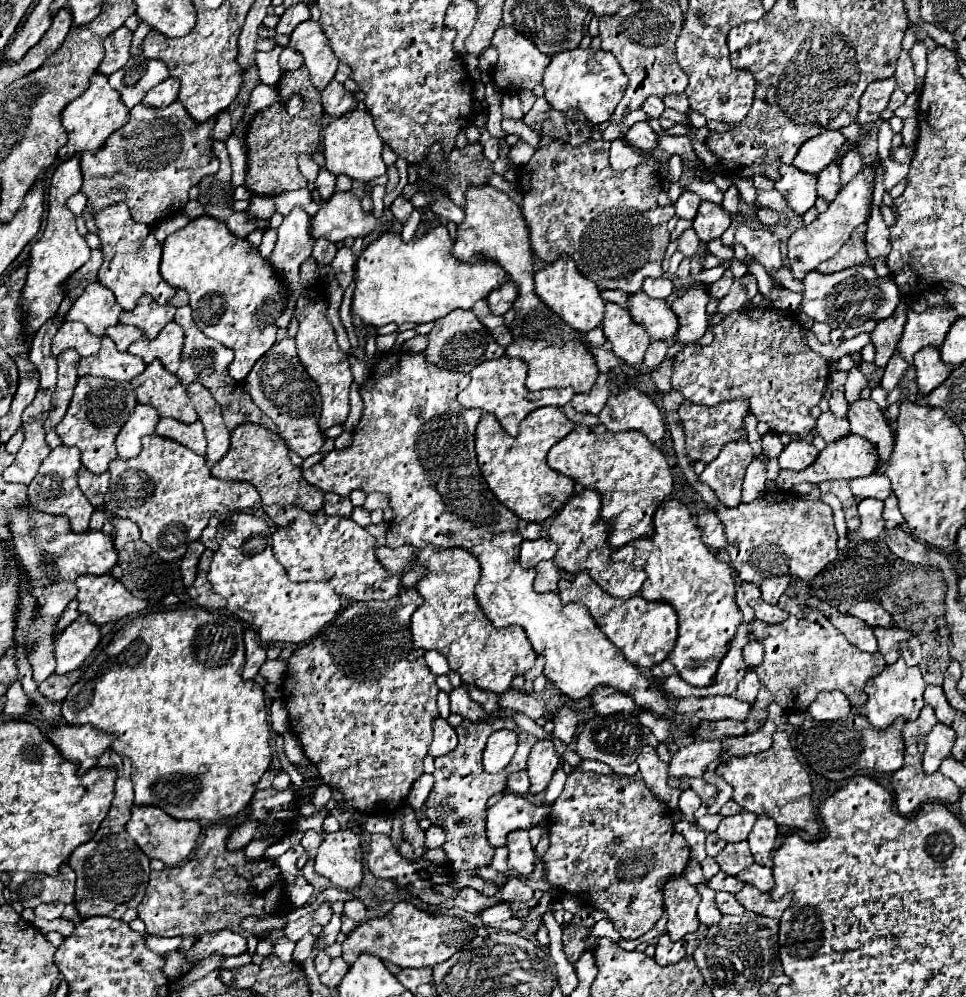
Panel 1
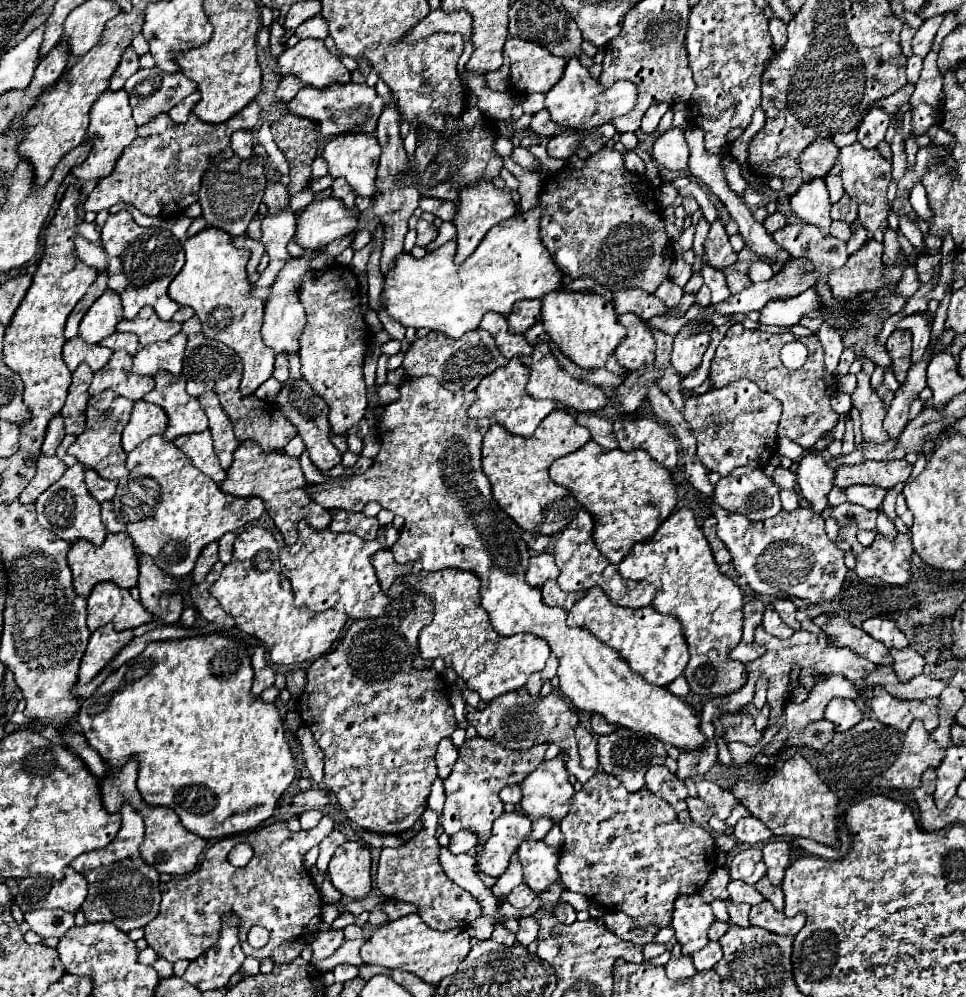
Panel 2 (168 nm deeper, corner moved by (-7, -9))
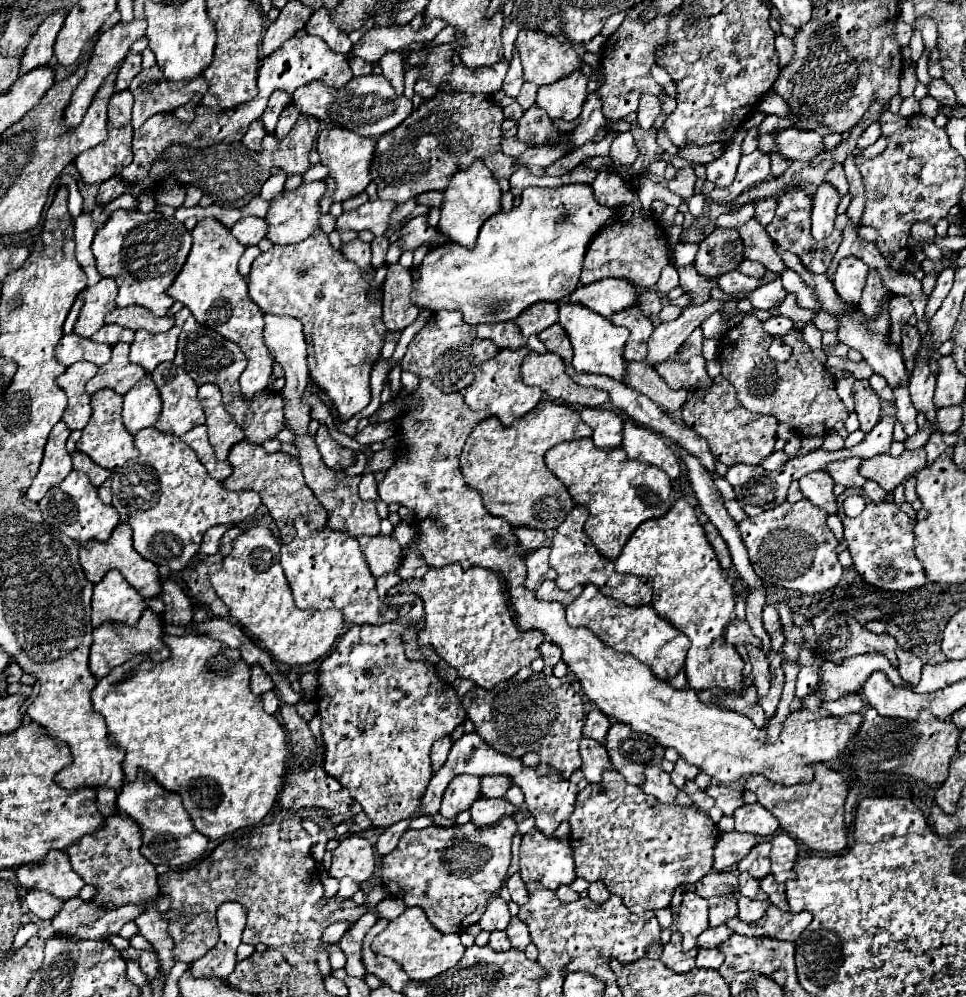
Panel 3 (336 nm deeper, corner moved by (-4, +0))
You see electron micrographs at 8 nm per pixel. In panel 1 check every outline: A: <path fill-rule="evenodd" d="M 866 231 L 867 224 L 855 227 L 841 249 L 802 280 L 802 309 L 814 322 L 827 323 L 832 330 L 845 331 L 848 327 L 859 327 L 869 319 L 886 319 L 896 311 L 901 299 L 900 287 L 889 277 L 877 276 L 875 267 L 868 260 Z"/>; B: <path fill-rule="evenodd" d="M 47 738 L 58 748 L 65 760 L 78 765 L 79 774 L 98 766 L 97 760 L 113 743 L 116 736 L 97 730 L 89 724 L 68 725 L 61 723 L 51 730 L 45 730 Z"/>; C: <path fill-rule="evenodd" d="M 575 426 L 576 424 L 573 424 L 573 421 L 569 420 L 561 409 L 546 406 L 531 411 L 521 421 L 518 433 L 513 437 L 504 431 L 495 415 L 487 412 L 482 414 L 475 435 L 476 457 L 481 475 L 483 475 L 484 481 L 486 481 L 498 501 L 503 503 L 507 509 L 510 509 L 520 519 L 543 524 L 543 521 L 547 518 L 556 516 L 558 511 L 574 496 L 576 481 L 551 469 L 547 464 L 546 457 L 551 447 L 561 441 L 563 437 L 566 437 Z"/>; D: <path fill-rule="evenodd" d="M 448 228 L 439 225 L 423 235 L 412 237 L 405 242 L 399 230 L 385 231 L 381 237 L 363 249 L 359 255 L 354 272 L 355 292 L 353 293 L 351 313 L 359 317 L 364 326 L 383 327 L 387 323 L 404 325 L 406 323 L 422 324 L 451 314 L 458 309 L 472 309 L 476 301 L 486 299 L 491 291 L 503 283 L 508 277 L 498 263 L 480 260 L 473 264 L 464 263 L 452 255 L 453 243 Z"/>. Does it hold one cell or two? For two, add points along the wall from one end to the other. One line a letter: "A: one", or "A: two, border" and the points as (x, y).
A: two, border (869, 262), (854, 265), (834, 273), (824, 273), (815, 270)
B: one
C: one
D: one

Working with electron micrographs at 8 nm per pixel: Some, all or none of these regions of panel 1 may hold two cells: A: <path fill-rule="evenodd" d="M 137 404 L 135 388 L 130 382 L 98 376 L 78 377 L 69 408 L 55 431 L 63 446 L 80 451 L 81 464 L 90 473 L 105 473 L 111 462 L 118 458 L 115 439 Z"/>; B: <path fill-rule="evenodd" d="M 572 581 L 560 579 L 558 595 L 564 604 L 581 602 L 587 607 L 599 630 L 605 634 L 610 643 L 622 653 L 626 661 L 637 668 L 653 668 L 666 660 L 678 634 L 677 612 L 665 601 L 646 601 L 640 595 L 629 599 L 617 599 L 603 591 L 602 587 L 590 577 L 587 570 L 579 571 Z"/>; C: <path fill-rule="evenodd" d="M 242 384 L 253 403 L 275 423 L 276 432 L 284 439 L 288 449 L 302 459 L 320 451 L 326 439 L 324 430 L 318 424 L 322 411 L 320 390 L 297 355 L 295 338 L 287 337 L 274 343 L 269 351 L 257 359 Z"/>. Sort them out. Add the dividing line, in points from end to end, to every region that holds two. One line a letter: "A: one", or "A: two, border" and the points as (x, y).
A: one
B: one
C: one

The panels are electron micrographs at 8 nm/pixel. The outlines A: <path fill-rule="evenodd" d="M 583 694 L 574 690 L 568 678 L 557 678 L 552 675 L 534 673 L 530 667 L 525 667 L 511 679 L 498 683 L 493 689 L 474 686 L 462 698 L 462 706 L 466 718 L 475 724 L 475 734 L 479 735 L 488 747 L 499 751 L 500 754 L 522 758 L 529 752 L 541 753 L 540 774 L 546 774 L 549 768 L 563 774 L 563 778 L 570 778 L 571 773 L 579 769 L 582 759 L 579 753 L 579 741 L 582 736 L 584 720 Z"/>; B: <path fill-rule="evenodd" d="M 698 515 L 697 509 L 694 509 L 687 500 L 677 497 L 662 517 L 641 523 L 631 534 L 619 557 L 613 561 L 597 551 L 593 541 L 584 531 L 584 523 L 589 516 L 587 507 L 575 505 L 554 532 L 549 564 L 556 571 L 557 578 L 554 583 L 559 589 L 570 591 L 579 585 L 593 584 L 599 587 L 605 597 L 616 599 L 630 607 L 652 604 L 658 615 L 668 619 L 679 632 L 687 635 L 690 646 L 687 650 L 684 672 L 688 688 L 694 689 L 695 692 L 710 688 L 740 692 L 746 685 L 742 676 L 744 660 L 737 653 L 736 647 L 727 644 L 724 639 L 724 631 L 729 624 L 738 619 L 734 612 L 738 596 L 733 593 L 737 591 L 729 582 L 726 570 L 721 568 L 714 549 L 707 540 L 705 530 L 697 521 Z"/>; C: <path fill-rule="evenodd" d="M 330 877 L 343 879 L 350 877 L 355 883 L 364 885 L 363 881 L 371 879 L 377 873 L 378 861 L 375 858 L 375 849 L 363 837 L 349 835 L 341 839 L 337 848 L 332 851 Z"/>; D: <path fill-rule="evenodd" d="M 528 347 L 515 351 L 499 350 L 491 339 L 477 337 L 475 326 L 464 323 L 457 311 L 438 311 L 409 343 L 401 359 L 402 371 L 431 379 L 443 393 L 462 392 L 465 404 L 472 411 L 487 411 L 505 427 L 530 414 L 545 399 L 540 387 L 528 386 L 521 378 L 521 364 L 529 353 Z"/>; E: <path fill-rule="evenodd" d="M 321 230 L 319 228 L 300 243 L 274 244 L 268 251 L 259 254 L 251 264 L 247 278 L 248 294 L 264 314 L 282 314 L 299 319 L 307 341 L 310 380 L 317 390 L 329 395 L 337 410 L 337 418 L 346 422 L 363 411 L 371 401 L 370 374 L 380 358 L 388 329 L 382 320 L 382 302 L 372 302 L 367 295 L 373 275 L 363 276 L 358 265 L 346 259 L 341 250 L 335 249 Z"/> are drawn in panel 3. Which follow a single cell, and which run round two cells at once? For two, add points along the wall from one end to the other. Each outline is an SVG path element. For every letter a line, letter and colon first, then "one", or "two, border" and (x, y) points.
A: one
B: two, border (613, 561), (613, 567), (619, 572), (646, 576), (650, 580), (652, 585), (651, 603)
C: one
D: two, border (500, 350), (474, 370), (473, 379), (463, 392)
E: one

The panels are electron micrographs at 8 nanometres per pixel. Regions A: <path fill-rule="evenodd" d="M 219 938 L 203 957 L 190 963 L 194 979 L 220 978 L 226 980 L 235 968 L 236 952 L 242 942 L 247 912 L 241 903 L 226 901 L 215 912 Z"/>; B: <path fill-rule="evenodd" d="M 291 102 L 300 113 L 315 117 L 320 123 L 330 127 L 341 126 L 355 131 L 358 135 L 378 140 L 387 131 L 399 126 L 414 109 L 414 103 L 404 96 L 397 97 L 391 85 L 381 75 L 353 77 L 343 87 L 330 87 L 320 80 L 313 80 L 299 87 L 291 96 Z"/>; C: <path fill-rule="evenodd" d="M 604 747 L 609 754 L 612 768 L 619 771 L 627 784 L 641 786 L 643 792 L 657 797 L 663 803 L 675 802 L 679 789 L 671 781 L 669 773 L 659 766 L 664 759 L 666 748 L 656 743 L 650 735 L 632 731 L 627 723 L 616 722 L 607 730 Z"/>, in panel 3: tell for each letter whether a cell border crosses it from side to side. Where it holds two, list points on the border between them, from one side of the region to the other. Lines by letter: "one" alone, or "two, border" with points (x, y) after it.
A: one
B: one
C: two, border (658, 766), (651, 764), (643, 770), (642, 786)

